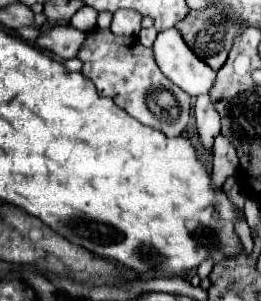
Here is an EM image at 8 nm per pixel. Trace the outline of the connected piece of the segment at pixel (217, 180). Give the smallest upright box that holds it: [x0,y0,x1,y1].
[212,135,238,187]

